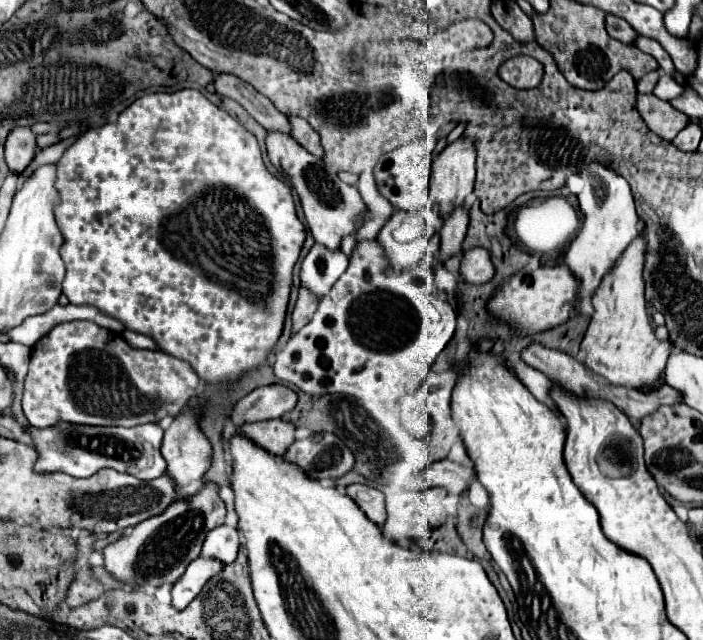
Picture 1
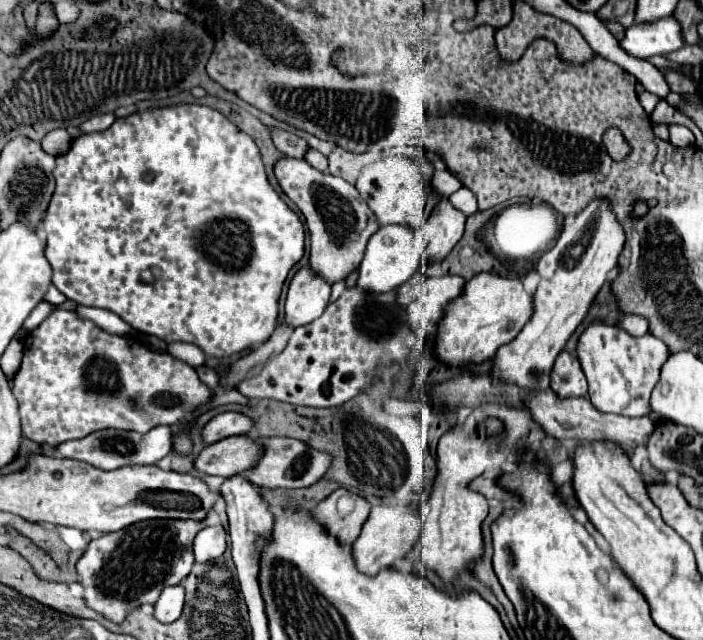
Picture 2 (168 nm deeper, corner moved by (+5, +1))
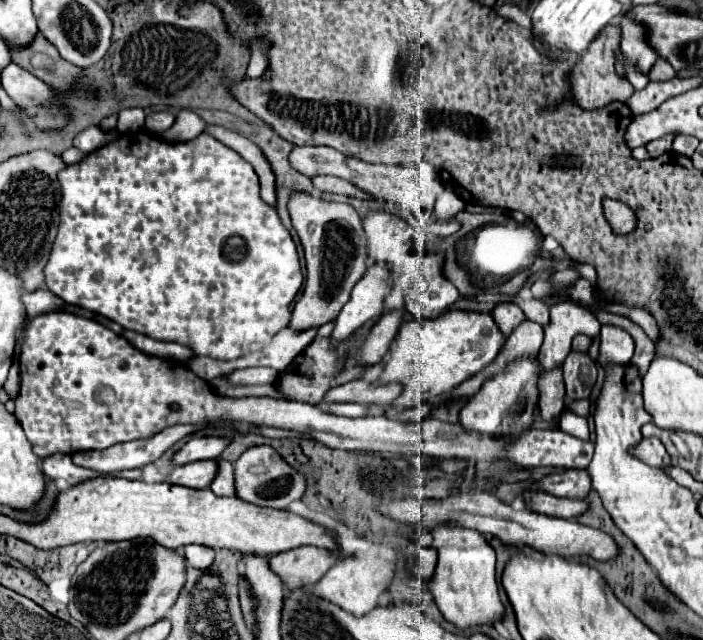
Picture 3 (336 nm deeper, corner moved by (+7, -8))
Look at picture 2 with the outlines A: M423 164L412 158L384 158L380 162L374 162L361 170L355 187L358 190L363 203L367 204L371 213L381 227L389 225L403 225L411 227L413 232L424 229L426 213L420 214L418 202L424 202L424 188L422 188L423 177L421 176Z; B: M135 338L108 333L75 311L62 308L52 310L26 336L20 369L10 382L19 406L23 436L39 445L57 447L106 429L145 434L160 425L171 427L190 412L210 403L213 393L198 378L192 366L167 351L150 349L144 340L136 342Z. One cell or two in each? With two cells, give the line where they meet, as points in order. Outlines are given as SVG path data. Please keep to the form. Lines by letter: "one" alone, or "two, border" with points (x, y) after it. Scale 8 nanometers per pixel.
A: one
B: one

